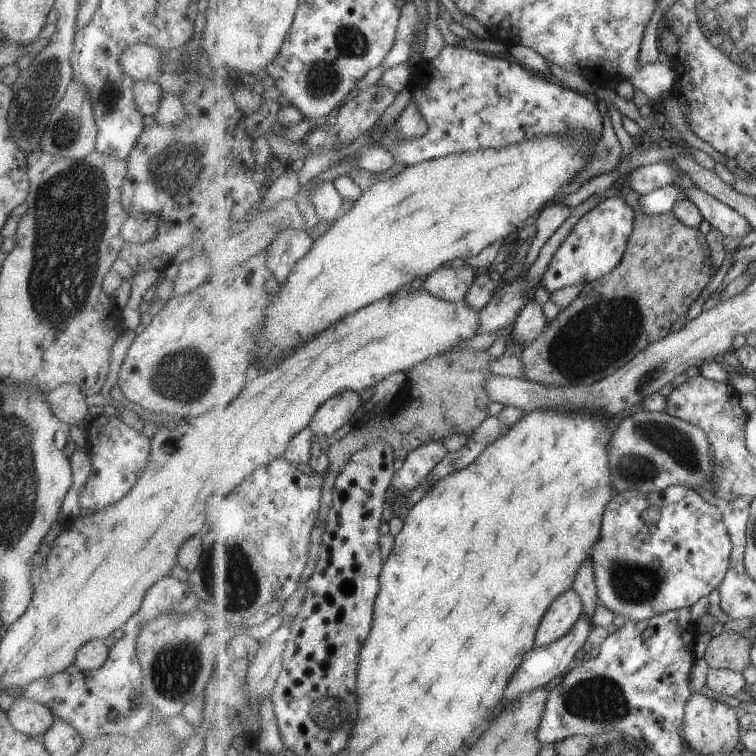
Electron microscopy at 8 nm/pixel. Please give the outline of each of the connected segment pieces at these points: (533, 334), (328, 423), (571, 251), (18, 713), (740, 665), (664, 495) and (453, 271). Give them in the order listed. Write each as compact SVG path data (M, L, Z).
M531 300L519 314L513 325L513 340L522 348L537 340L548 326L547 318L543 314L543 306L537 300Z
M351 390L341 392L319 408L310 428L317 437L326 436L328 438L345 424L351 423L355 412L361 405L361 396L357 392Z
M613 196L604 199L591 211L584 214L572 228L552 256L540 286L552 293L566 286L586 285L610 274L626 256L627 244L630 243L636 220L635 209L627 204L626 196Z
M23 697L13 698L11 706L4 714L17 732L36 740L41 739L54 720L54 716L45 705Z
M725 630L710 640L704 659L710 669L743 672L751 664L749 633Z
M672 485L665 490L617 493L603 516L602 536L592 551L599 600L615 616L643 621L684 607L693 607L726 580L730 571L733 541L723 522L722 504L711 506L696 490Z
M449 264L443 265L427 277L425 289L441 300L461 302L466 300L476 277L475 269L471 266L463 265L455 268Z

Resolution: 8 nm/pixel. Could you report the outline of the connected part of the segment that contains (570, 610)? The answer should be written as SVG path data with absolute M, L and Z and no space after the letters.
M571 588L569 592L560 595L543 618L537 632L536 647L543 647L557 642L559 638L567 636L584 615L582 597Z

